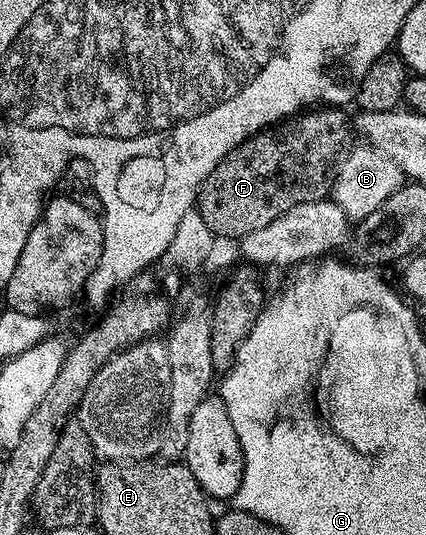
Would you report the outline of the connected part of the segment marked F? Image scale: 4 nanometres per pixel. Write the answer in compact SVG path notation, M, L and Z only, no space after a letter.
M315 107L310 111L300 111L278 125L254 133L248 141L231 149L199 186L197 210L214 236L219 239L242 239L249 235L249 231L257 231L273 223L277 215L285 215L285 211L289 211L289 207L297 207L297 203L324 200L339 174L339 166L353 148L353 125L343 112L339 107Z

